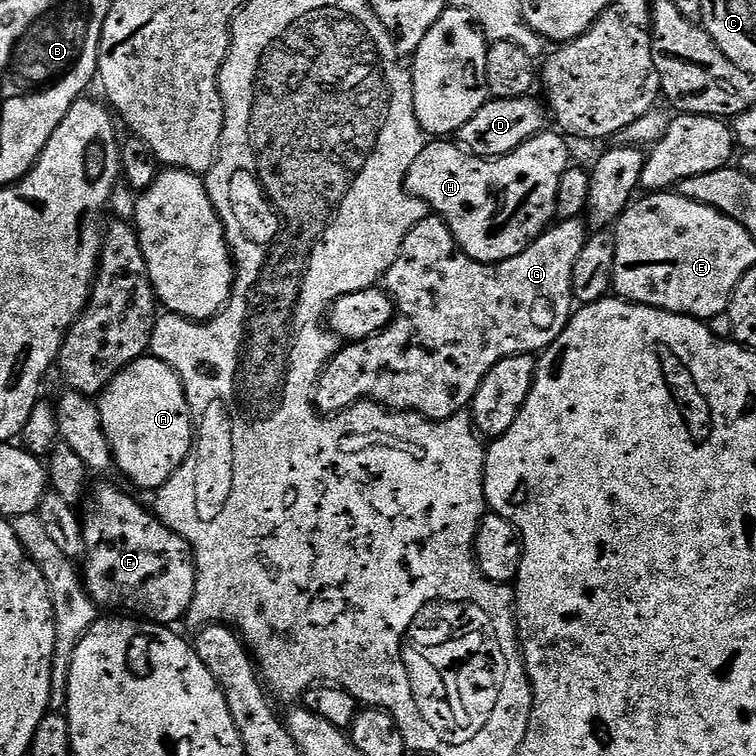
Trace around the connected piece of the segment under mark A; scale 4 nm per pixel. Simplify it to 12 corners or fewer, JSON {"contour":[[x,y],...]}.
{"contour":[[145,354],[98,397],[115,467],[159,490],[194,439],[178,374]]}

